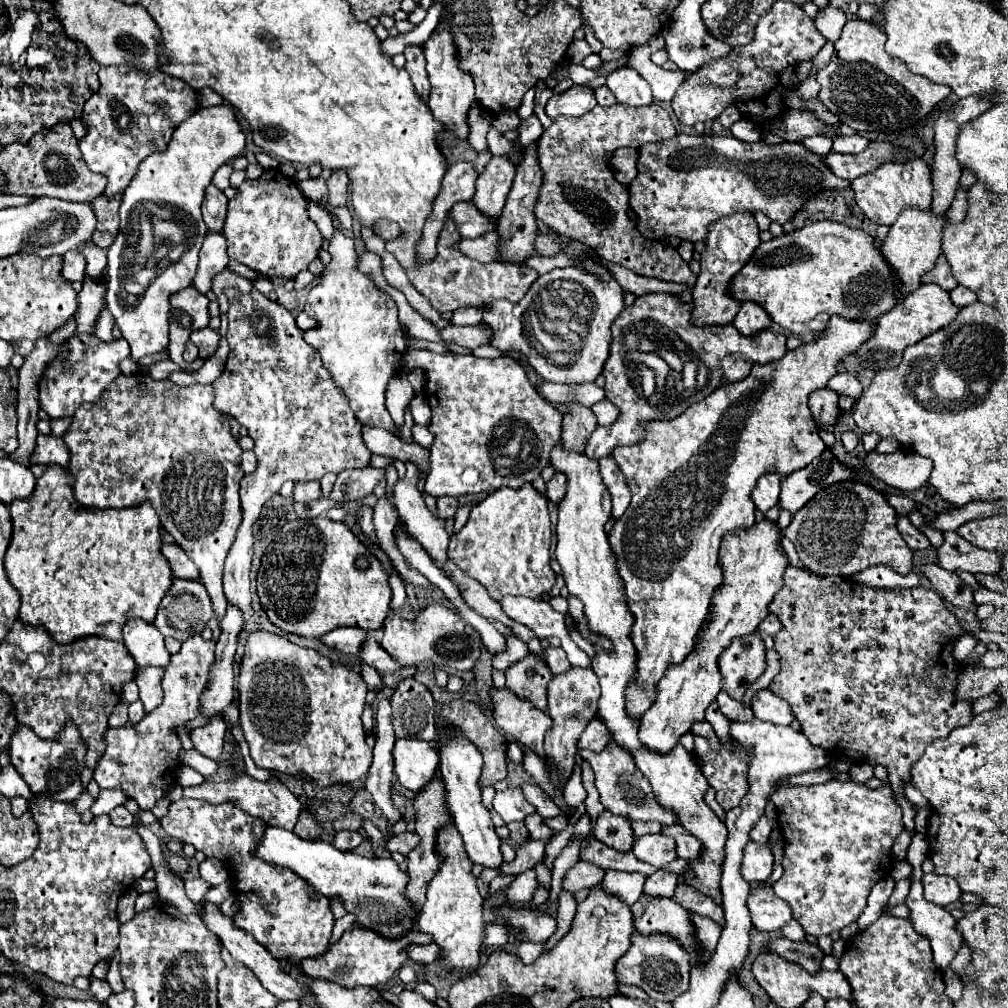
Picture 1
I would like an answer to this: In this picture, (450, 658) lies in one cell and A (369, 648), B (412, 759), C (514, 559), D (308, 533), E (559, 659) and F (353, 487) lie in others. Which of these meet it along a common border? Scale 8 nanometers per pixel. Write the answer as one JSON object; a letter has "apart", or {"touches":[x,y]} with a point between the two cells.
{"A":{"touches":[387,651]},"B":"apart","C":"apart","D":{"touches":[385,618]},"E":"apart","F":"apart"}

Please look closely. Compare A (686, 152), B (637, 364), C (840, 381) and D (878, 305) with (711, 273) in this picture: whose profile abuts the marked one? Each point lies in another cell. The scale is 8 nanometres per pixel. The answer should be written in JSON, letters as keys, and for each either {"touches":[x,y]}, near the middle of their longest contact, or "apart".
{"A":{"touches":[723,217]},"B":{"touches":[703,325]},"C":"apart","D":{"touches":[735,274]}}

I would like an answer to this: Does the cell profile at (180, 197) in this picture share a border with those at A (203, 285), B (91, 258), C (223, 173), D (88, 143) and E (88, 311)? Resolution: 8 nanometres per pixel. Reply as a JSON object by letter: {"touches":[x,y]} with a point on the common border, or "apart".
{"A":{"touches":[198,258]},"B":{"touches":[106,265]},"C":{"touches":[217,169]},"D":{"touches":[161,151]},"E":{"touches":[105,294]}}

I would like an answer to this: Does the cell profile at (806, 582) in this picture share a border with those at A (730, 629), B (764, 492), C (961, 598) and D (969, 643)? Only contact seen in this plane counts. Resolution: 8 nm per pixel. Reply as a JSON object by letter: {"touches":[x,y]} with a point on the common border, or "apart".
{"A":{"touches":[780,588]},"B":"apart","C":{"touches":[940,595]},"D":{"touches":[953,653]}}

